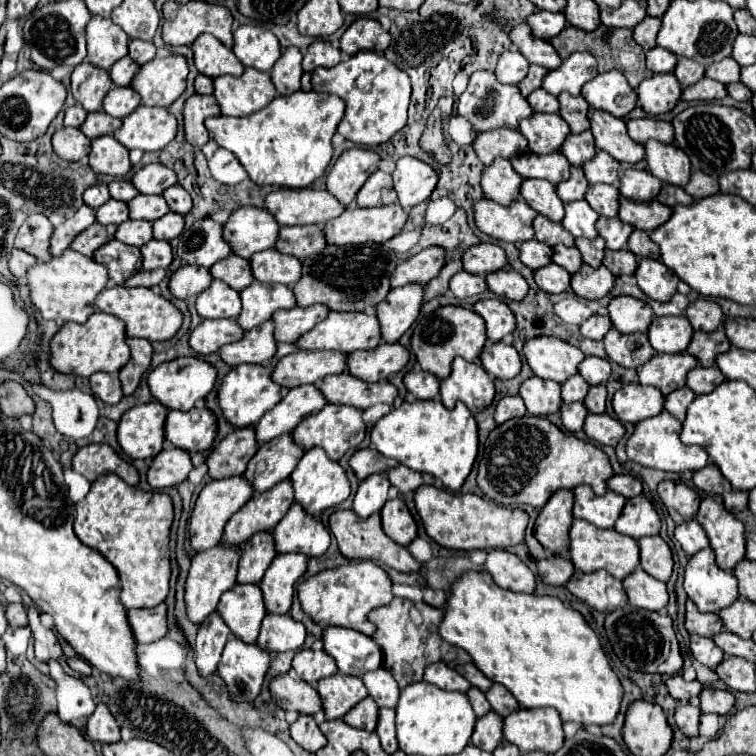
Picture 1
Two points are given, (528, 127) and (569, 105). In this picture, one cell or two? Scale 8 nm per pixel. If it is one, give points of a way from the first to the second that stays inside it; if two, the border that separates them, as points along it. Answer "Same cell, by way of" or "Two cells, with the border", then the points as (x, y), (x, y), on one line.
Two cells, with the border (559, 113), (559, 115), (566, 121), (566, 124), (568, 124), (568, 126), (570, 127), (571, 133)

